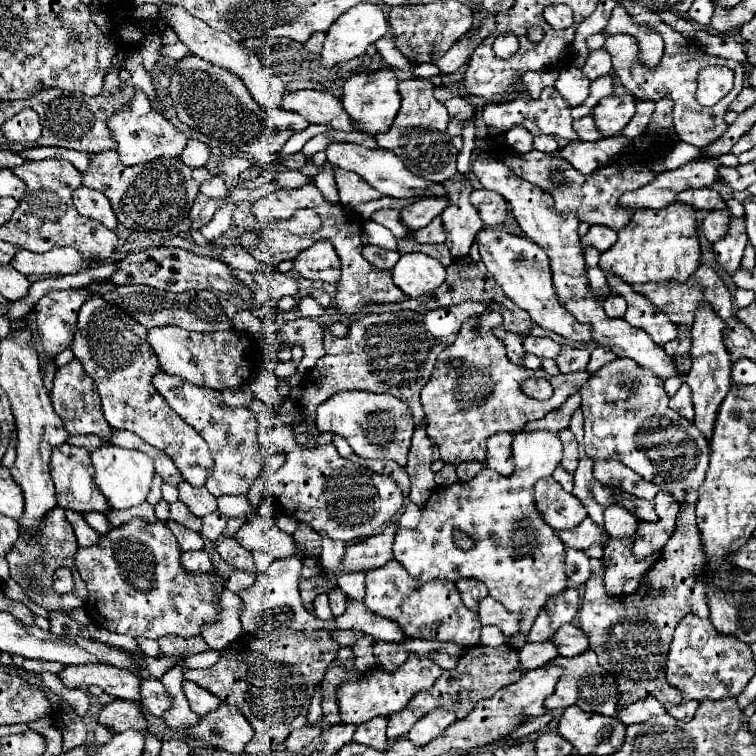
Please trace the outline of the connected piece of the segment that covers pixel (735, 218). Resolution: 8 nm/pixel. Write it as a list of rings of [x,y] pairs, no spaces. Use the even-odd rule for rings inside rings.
[[[730,198],[726,202],[728,212],[732,216],[732,224],[728,228],[728,232],[724,234],[724,238],[720,238],[714,244],[714,252],[716,252],[716,260],[718,264],[726,270],[726,272],[734,272],[740,266],[742,260],[742,252],[748,244],[748,234],[744,228],[744,208],[738,200]]]

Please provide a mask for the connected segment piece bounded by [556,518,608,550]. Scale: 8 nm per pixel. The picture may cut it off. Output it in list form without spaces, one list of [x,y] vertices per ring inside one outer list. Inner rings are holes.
[[[590,518],[582,520],[582,524],[578,524],[572,530],[558,530],[556,536],[560,536],[566,548],[576,548],[576,550],[586,550],[588,546],[602,544],[608,538],[608,534],[600,530]]]

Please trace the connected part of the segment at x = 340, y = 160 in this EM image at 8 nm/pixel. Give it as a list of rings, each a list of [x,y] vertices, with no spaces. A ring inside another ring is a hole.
[[[330,144],[326,148],[326,154],[328,154],[328,162],[330,164],[336,164],[344,170],[350,170],[350,172],[356,172],[358,176],[362,176],[370,186],[374,186],[380,194],[388,196],[388,198],[430,198],[430,196],[450,196],[450,192],[442,186],[442,184],[436,184],[436,182],[428,182],[420,176],[414,176],[404,164],[402,160],[388,152],[388,150],[380,150],[380,148],[364,148],[364,146],[358,146],[358,144]]]

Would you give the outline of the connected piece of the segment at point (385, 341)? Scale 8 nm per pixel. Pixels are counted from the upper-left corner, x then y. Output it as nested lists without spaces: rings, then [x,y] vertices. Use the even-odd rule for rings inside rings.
[[[466,300],[456,306],[430,310],[424,314],[418,312],[384,312],[384,314],[366,314],[360,320],[354,320],[348,328],[346,338],[332,336],[330,330],[324,330],[324,348],[326,356],[322,356],[314,370],[310,370],[304,380],[304,396],[300,400],[300,414],[308,418],[310,432],[318,436],[318,428],[314,428],[314,410],[328,400],[332,394],[340,390],[368,390],[368,392],[388,392],[400,400],[404,400],[418,424],[424,418],[424,410],[420,404],[420,390],[430,380],[438,354],[448,348],[464,320],[468,316],[478,316],[488,308],[486,302]]]

